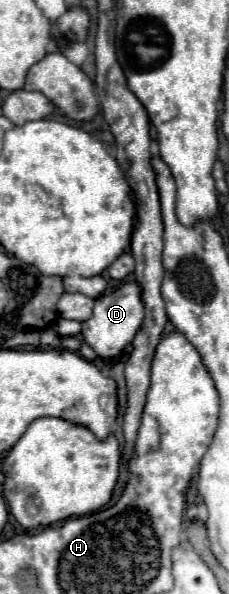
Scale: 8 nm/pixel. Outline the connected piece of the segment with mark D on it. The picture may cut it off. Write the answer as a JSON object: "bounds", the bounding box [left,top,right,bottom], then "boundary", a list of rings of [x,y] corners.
{"bounds":[82,282,144,358],"boundary":[[[126,282],[112,294],[96,298],[94,314],[82,322],[82,338],[90,348],[94,348],[94,352],[100,358],[114,358],[124,350],[126,344],[132,342],[134,334],[140,330],[142,320],[144,320],[144,302],[140,300],[140,286],[136,282]]]}

